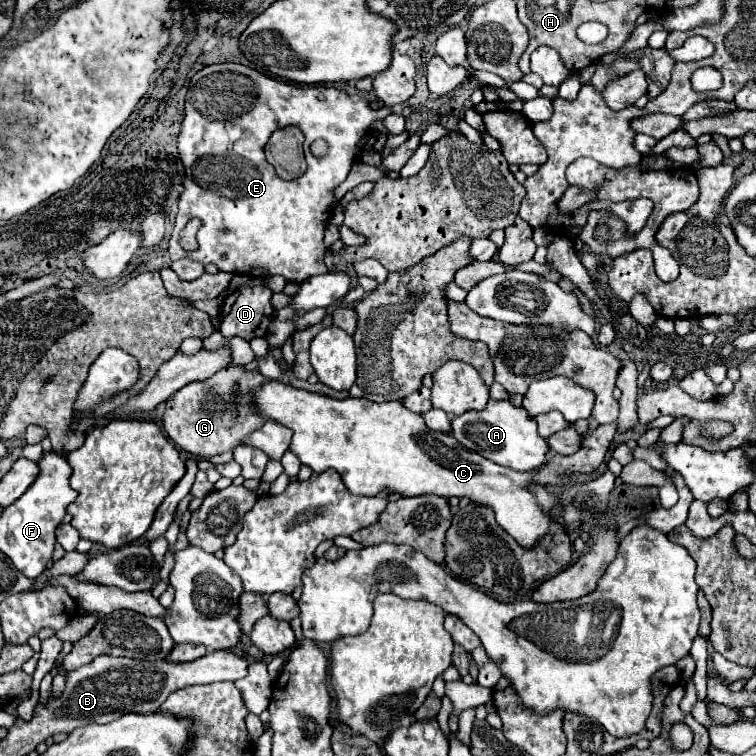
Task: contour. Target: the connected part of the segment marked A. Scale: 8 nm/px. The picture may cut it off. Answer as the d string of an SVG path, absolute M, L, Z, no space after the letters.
M489 399L487 407L481 411L465 411L451 419L451 433L453 437L465 445L467 449L495 461L499 465L507 465L517 471L531 471L545 463L547 443L537 433L537 425L523 407L515 407L511 401L497 401Z

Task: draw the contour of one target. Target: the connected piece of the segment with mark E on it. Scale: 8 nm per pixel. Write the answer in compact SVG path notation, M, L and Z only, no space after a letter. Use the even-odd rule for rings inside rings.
M219 63L203 67L191 79L185 99L185 119L181 125L181 133L177 137L179 155L185 167L185 191L179 197L179 211L169 241L171 261L189 257L203 265L213 263L219 267L219 271L225 273L245 273L259 279L281 275L293 283L301 283L307 277L325 273L327 267L323 265L323 231L329 223L333 209L333 189L339 183L343 183L349 175L349 169L355 161L355 147L359 139L371 129L371 123L375 119L383 119L389 113L391 111L387 107L379 111L371 109L369 101L365 99L353 101L343 89L299 87L279 79L271 79L239 63ZM319 93L323 93L323 101L319 99ZM287 125L299 127L305 135L303 149L307 171L293 181L279 179L275 169L267 163L263 155L263 147L269 141L271 133ZM315 139L325 139L329 145L329 153L321 159L313 157L309 151L309 145ZM193 217L199 217L203 221L201 229L197 231L199 247L195 251L185 251L179 243L179 235L187 221L191 221Z

